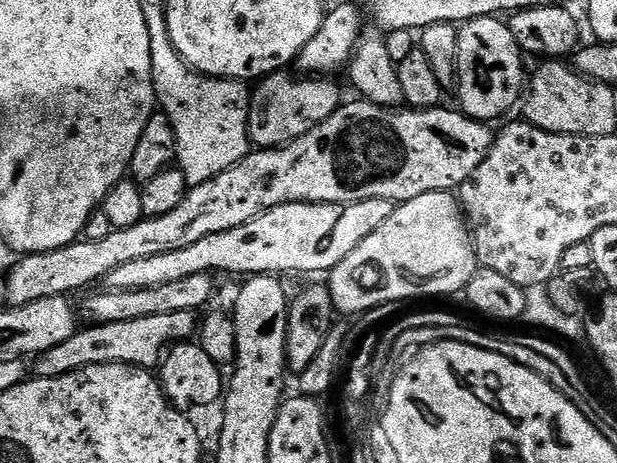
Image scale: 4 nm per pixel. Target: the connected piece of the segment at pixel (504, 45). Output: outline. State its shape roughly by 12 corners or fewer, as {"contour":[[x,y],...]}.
{"contour":[[500,16],[458,28],[460,112],[493,123],[527,69]]}

